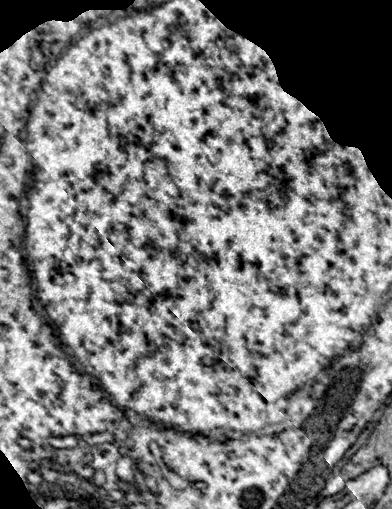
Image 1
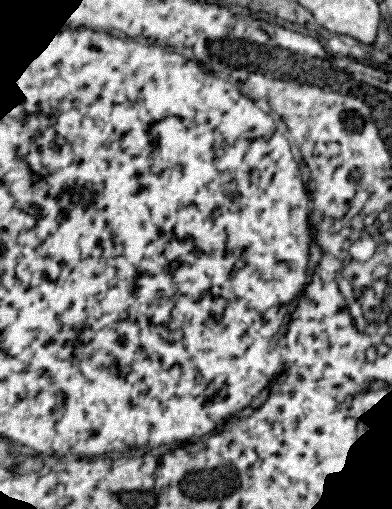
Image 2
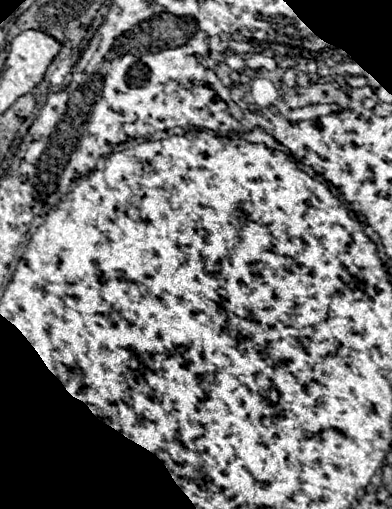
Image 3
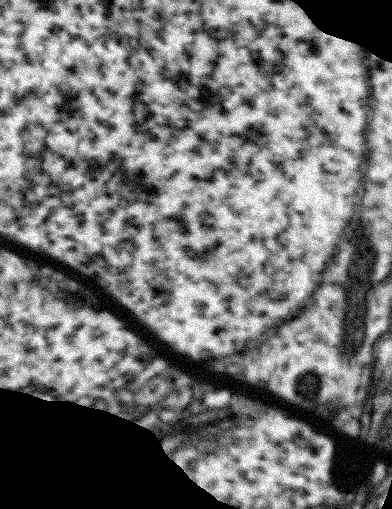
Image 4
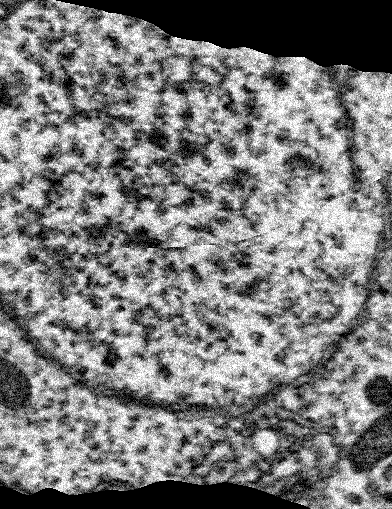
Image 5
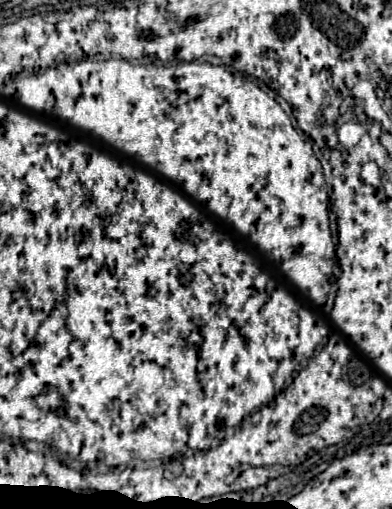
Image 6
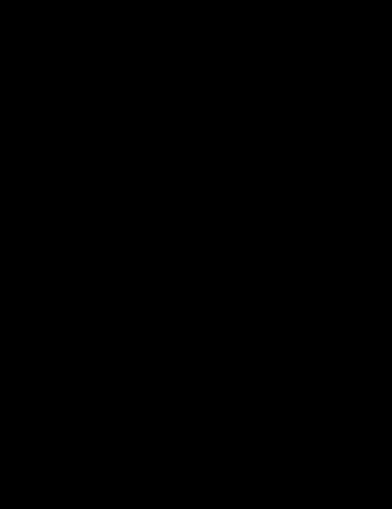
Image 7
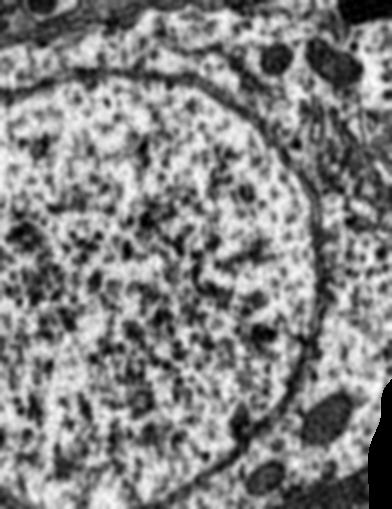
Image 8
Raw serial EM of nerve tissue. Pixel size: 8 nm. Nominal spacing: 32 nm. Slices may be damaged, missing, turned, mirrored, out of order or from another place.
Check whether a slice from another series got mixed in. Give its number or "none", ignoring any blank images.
none

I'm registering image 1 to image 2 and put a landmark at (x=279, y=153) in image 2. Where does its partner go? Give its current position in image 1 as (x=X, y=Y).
(x=243, y=421)

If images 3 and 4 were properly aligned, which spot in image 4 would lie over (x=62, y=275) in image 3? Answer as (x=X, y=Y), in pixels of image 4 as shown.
(x=315, y=156)

